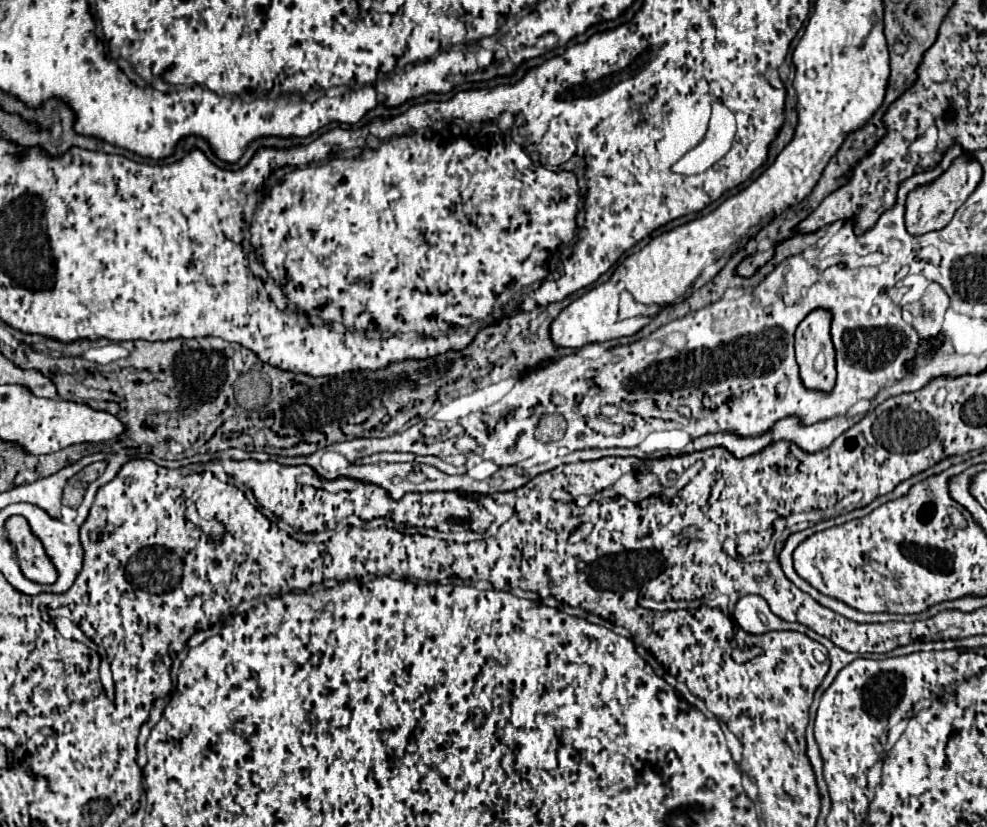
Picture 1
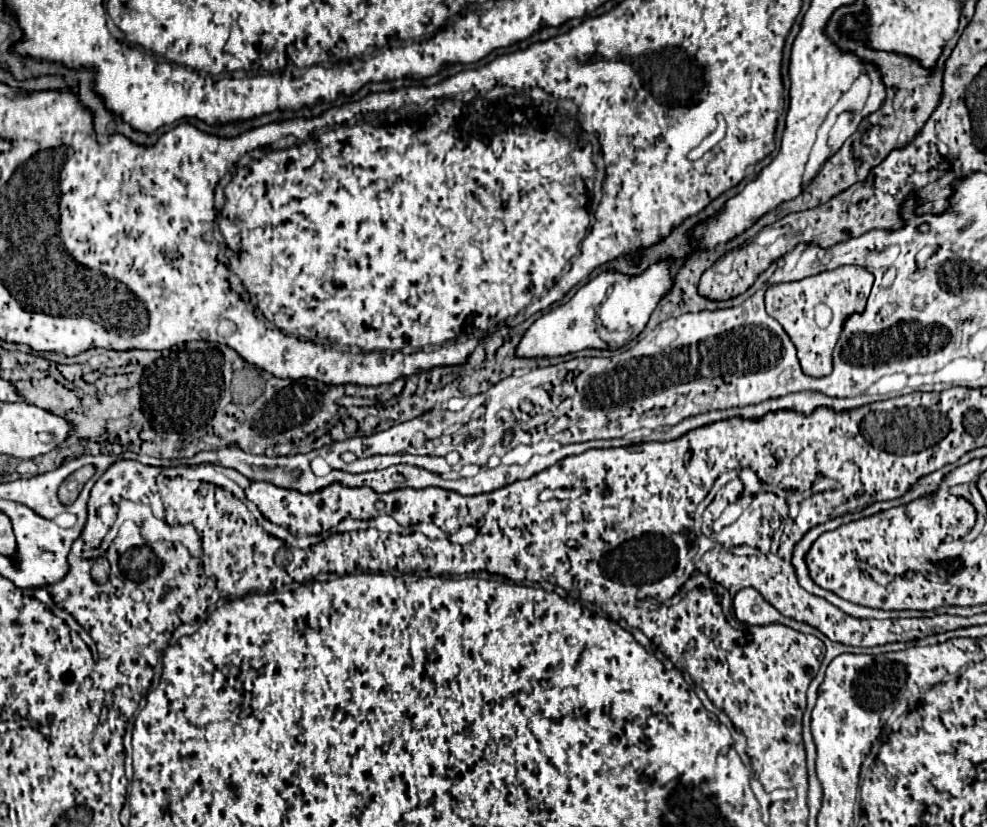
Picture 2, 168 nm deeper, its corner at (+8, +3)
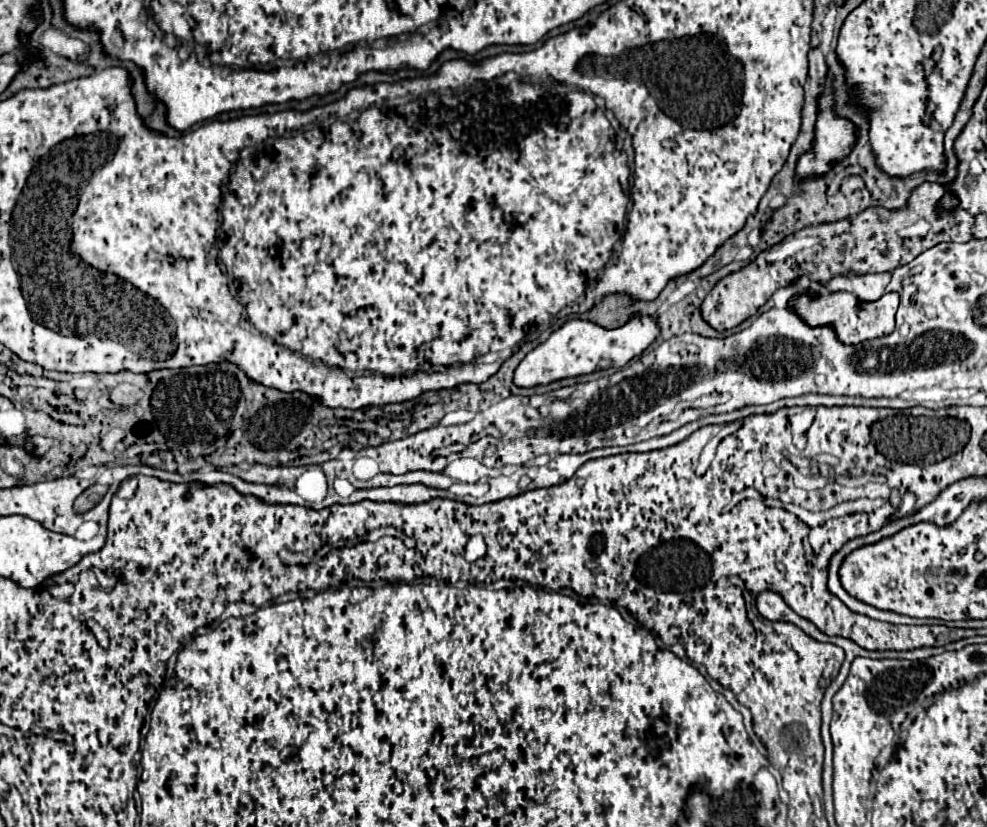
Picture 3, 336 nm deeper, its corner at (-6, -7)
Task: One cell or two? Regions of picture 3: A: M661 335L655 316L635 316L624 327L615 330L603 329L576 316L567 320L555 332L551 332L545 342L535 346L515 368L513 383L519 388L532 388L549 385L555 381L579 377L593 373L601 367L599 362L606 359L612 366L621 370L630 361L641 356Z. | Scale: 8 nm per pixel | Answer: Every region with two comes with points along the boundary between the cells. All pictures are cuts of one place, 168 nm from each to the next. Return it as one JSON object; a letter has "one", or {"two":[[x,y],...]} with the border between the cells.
{"A":"one"}

